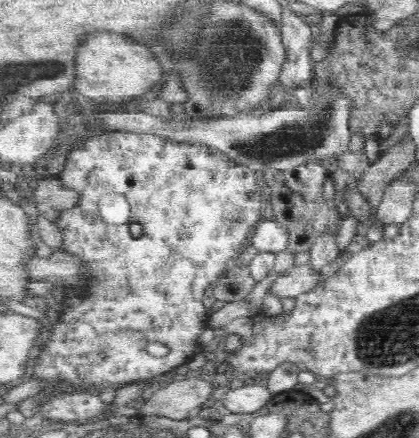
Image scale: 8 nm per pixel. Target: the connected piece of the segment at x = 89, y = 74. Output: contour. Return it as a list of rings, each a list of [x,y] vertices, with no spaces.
[[[101,32],[83,44],[83,52],[79,52],[79,68],[75,68],[75,72],[79,74],[74,82],[74,93],[90,105],[95,105],[99,100],[103,103],[131,100],[139,94],[153,92],[153,86],[161,80],[161,66],[149,54],[149,50],[141,44],[135,44],[135,40],[127,36],[115,36],[113,32]]]

